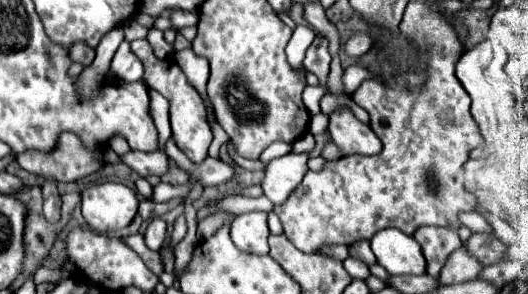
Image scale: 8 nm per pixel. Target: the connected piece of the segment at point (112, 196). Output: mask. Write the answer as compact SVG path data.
M101 183L81 191L81 211L85 221L99 231L127 227L137 215L137 191L121 183Z

